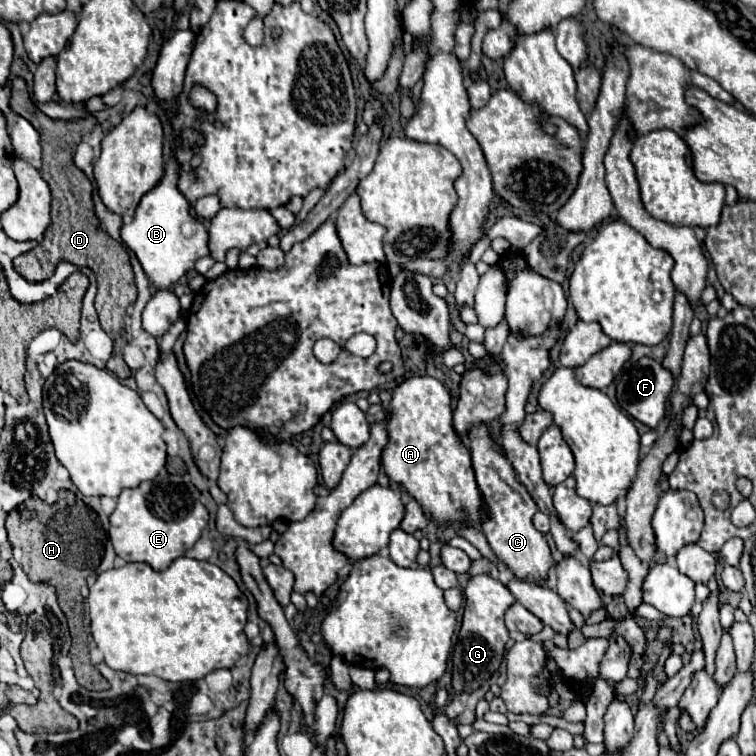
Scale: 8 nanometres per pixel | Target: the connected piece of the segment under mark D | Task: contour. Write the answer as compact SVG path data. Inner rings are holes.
M37 108L34 114L30 114L30 122L40 133L42 146L41 175L47 181L51 190L51 224L47 228L43 240L33 249L23 255L19 255L13 265L15 271L21 273L27 281L45 281L53 275L56 266L61 261L73 263L73 265L87 265L97 275L99 295L95 297L95 309L99 313L101 327L109 337L119 337L123 331L123 319L127 313L127 307L137 299L137 287L133 281L133 269L129 263L129 255L125 247L111 239L101 227L93 213L92 192L93 186L85 173L77 169L73 163L74 148L83 139L83 133L92 131L96 124L94 116L77 120L63 121L45 117ZM67 137L73 137L71 141ZM53 193L63 193L63 199L53 199Z

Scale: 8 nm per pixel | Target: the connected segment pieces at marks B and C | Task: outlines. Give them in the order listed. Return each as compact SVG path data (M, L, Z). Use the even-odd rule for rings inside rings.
M169 159L165 163L165 175L161 183L143 195L135 209L133 221L121 227L121 239L137 255L143 271L157 289L171 287L193 269L197 259L209 255L207 229L191 215L189 201L177 189L177 169L179 163Z
M481 423L481 425L469 429L467 445L471 449L477 485L481 489L485 511L487 511L487 521L483 521L481 529L483 529L491 549L505 565L509 565L509 569L519 579L531 579L531 581L545 585L543 579L549 575L549 569L555 567L555 561L553 561L551 549L545 541L545 535L539 533L531 523L531 517L537 511L533 497L525 489L525 485L521 485L517 481L515 469L511 467L511 463L501 453L495 439L491 437L491 429L487 423Z

